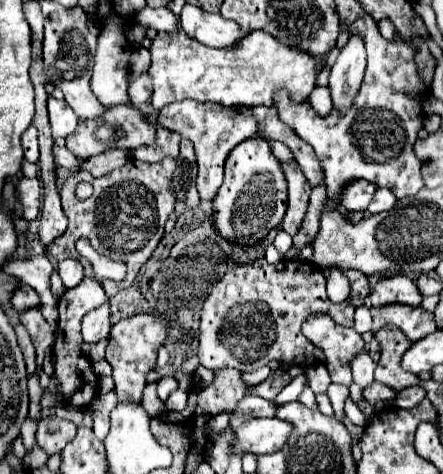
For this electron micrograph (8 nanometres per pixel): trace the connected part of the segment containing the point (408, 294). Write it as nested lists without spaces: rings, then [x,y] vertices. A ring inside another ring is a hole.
[[[392,275],[392,277],[382,277],[370,291],[370,301],[372,307],[388,305],[388,303],[404,303],[418,307],[422,301],[422,295],[412,279],[406,275]]]

